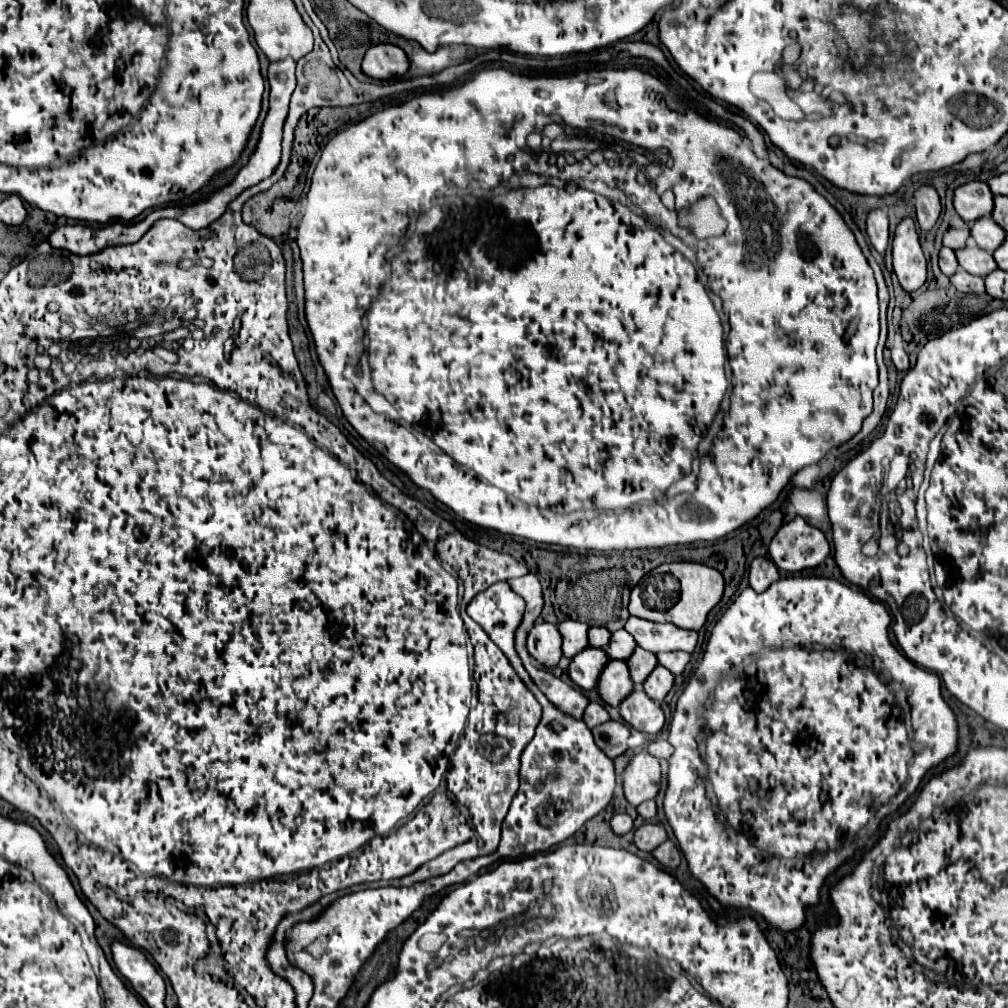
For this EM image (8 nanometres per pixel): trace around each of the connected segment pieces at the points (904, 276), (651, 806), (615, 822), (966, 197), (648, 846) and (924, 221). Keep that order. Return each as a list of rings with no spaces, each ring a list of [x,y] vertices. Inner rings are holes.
[[[902,218],[894,230],[892,260],[898,282],[906,292],[914,292],[926,282],[926,258],[912,218]]]
[[[650,800],[650,802],[642,802],[638,808],[636,808],[638,816],[644,818],[644,820],[652,820],[656,816],[656,802]]]
[[[614,814],[610,820],[610,828],[614,834],[622,836],[622,834],[632,830],[632,818],[628,814]]]
[[[974,180],[958,186],[954,190],[954,210],[966,224],[992,214],[992,192],[988,184]]]
[[[644,822],[634,830],[634,844],[644,852],[654,852],[654,848],[658,848],[664,840],[666,840],[666,832],[658,824]]]
[[[922,186],[914,192],[914,206],[916,206],[916,214],[918,214],[918,224],[922,230],[930,230],[938,216],[940,216],[940,198],[938,192],[932,186]]]

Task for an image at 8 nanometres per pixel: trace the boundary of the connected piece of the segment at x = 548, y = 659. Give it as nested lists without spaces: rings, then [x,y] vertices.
[[[534,624],[528,634],[528,652],[544,668],[552,668],[562,658],[560,632],[554,624]]]

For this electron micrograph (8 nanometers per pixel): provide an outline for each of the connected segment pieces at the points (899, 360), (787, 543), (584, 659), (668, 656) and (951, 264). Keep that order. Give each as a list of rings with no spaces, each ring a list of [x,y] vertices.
[[[896,346],[896,348],[892,350],[892,362],[894,362],[896,370],[900,370],[900,372],[906,372],[906,370],[910,368],[908,354],[904,352],[904,348],[902,348],[902,346]]]
[[[800,516],[784,524],[770,544],[770,558],[784,572],[816,568],[828,558],[828,554],[830,544],[824,532],[810,526]]]
[[[588,646],[572,658],[568,666],[568,676],[582,690],[594,690],[598,684],[598,676],[602,668],[606,666],[606,662],[608,662],[608,656],[604,650]]]
[[[662,652],[656,658],[658,658],[658,664],[668,668],[672,674],[682,674],[684,666],[690,660],[690,654],[688,652]]]
[[[942,248],[940,256],[938,256],[938,266],[946,276],[952,276],[958,270],[958,260],[954,256],[952,248]]]

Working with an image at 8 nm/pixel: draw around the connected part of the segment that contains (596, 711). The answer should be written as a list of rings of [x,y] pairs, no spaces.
[[[590,702],[588,708],[584,710],[584,716],[582,716],[584,724],[588,724],[588,728],[594,728],[598,724],[604,724],[606,720],[610,720],[608,712],[604,710],[604,706],[600,702]]]

